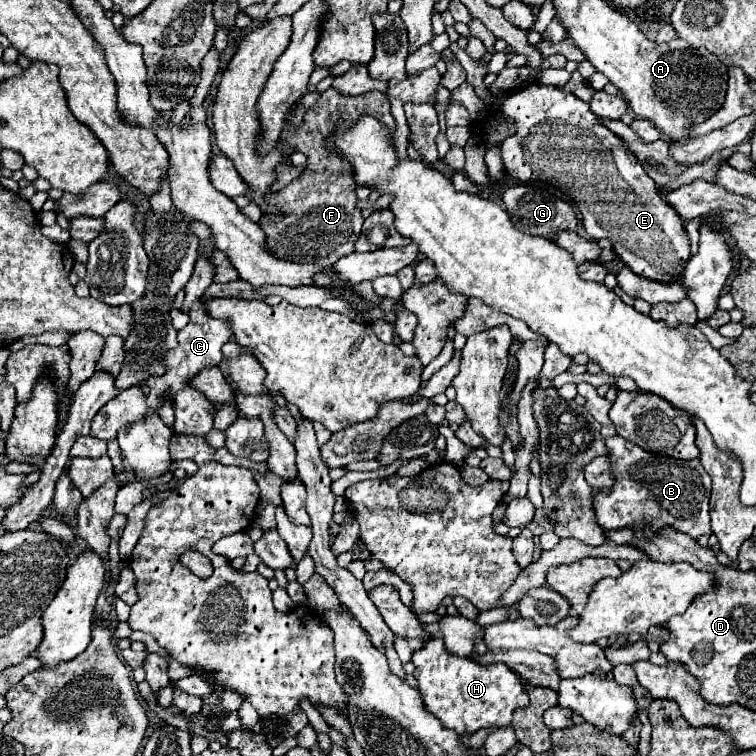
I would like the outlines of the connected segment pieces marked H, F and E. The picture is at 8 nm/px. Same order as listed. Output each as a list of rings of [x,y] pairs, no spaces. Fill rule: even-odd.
[[[431,639],[423,649],[413,653],[411,663],[415,665],[413,677],[417,679],[417,689],[427,705],[427,711],[435,713],[447,725],[447,729],[459,735],[473,735],[479,729],[507,727],[511,725],[511,715],[519,707],[527,707],[529,697],[523,683],[515,673],[505,669],[505,665],[475,665],[469,657],[455,657],[443,649],[439,639]]]
[[[327,89],[305,111],[303,123],[283,129],[281,141],[295,145],[295,151],[307,155],[307,169],[277,195],[269,197],[273,205],[281,205],[285,217],[281,221],[259,221],[267,235],[267,251],[275,253],[275,257],[295,263],[333,265],[337,259],[355,251],[355,243],[361,235],[361,225],[365,219],[357,207],[359,199],[355,193],[357,183],[353,179],[353,165],[341,153],[325,149],[325,139],[337,131],[337,121],[349,125],[349,121],[355,123],[363,115],[371,115],[381,121],[393,137],[397,125],[389,111],[389,99],[379,91],[343,97],[341,93],[335,93],[335,89]]]
[[[529,83],[521,89],[511,91],[499,111],[505,117],[513,117],[517,125],[515,135],[511,135],[501,143],[503,165],[511,177],[515,177],[517,181],[549,181],[561,191],[565,191],[581,211],[583,227],[589,239],[597,241],[601,237],[607,237],[613,243],[615,253],[633,273],[659,283],[675,283],[683,277],[691,251],[689,251],[689,237],[685,233],[685,225],[681,217],[675,213],[675,209],[671,209],[671,205],[667,205],[667,201],[661,199],[657,185],[651,181],[651,177],[647,177],[643,165],[627,149],[625,141],[619,139],[615,133],[611,133],[599,121],[599,117],[591,113],[585,101],[563,89]],[[531,133],[539,133],[539,137],[547,133],[547,149],[531,149]]]

